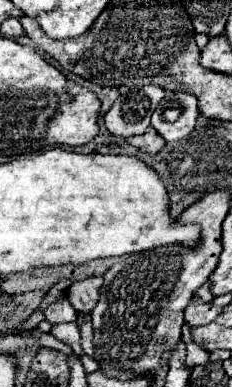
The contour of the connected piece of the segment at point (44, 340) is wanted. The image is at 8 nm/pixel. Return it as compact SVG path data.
M34 329L31 332L31 335L34 339L40 340L41 347L56 349L66 355L74 354L72 348L69 345L57 340L50 333L44 333L37 329Z

